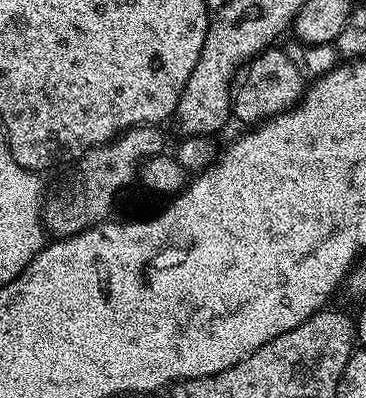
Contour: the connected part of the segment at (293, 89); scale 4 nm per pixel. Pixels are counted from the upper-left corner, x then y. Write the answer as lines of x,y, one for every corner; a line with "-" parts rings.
283,48
265,49
243,66
234,85
231,116
235,120
237,117
244,127
255,127
261,121
277,117
280,113
285,113
287,109
297,105
304,95
305,88
306,78
300,72
300,66
290,60

